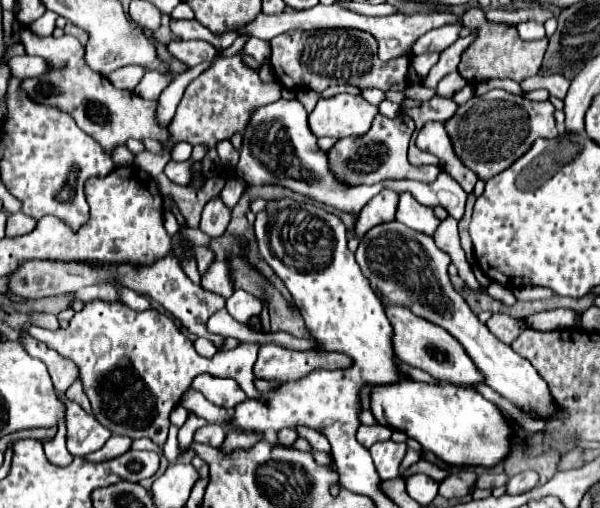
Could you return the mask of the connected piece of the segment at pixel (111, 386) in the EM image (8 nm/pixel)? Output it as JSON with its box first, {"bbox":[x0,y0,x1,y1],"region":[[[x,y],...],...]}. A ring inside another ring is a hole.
{"bbox":[25,301,269,447],"region":[[[91,301],[71,319],[67,329],[47,331],[29,325],[25,331],[79,365],[81,381],[93,405],[95,419],[115,435],[127,435],[131,439],[149,437],[163,447],[171,409],[179,405],[181,395],[191,387],[193,379],[203,373],[213,377],[233,377],[247,397],[261,403],[269,401],[265,393],[255,389],[253,363],[259,345],[241,343],[239,347],[221,351],[211,359],[201,357],[175,321],[155,309],[137,313],[125,303],[107,305],[105,301]]]}

